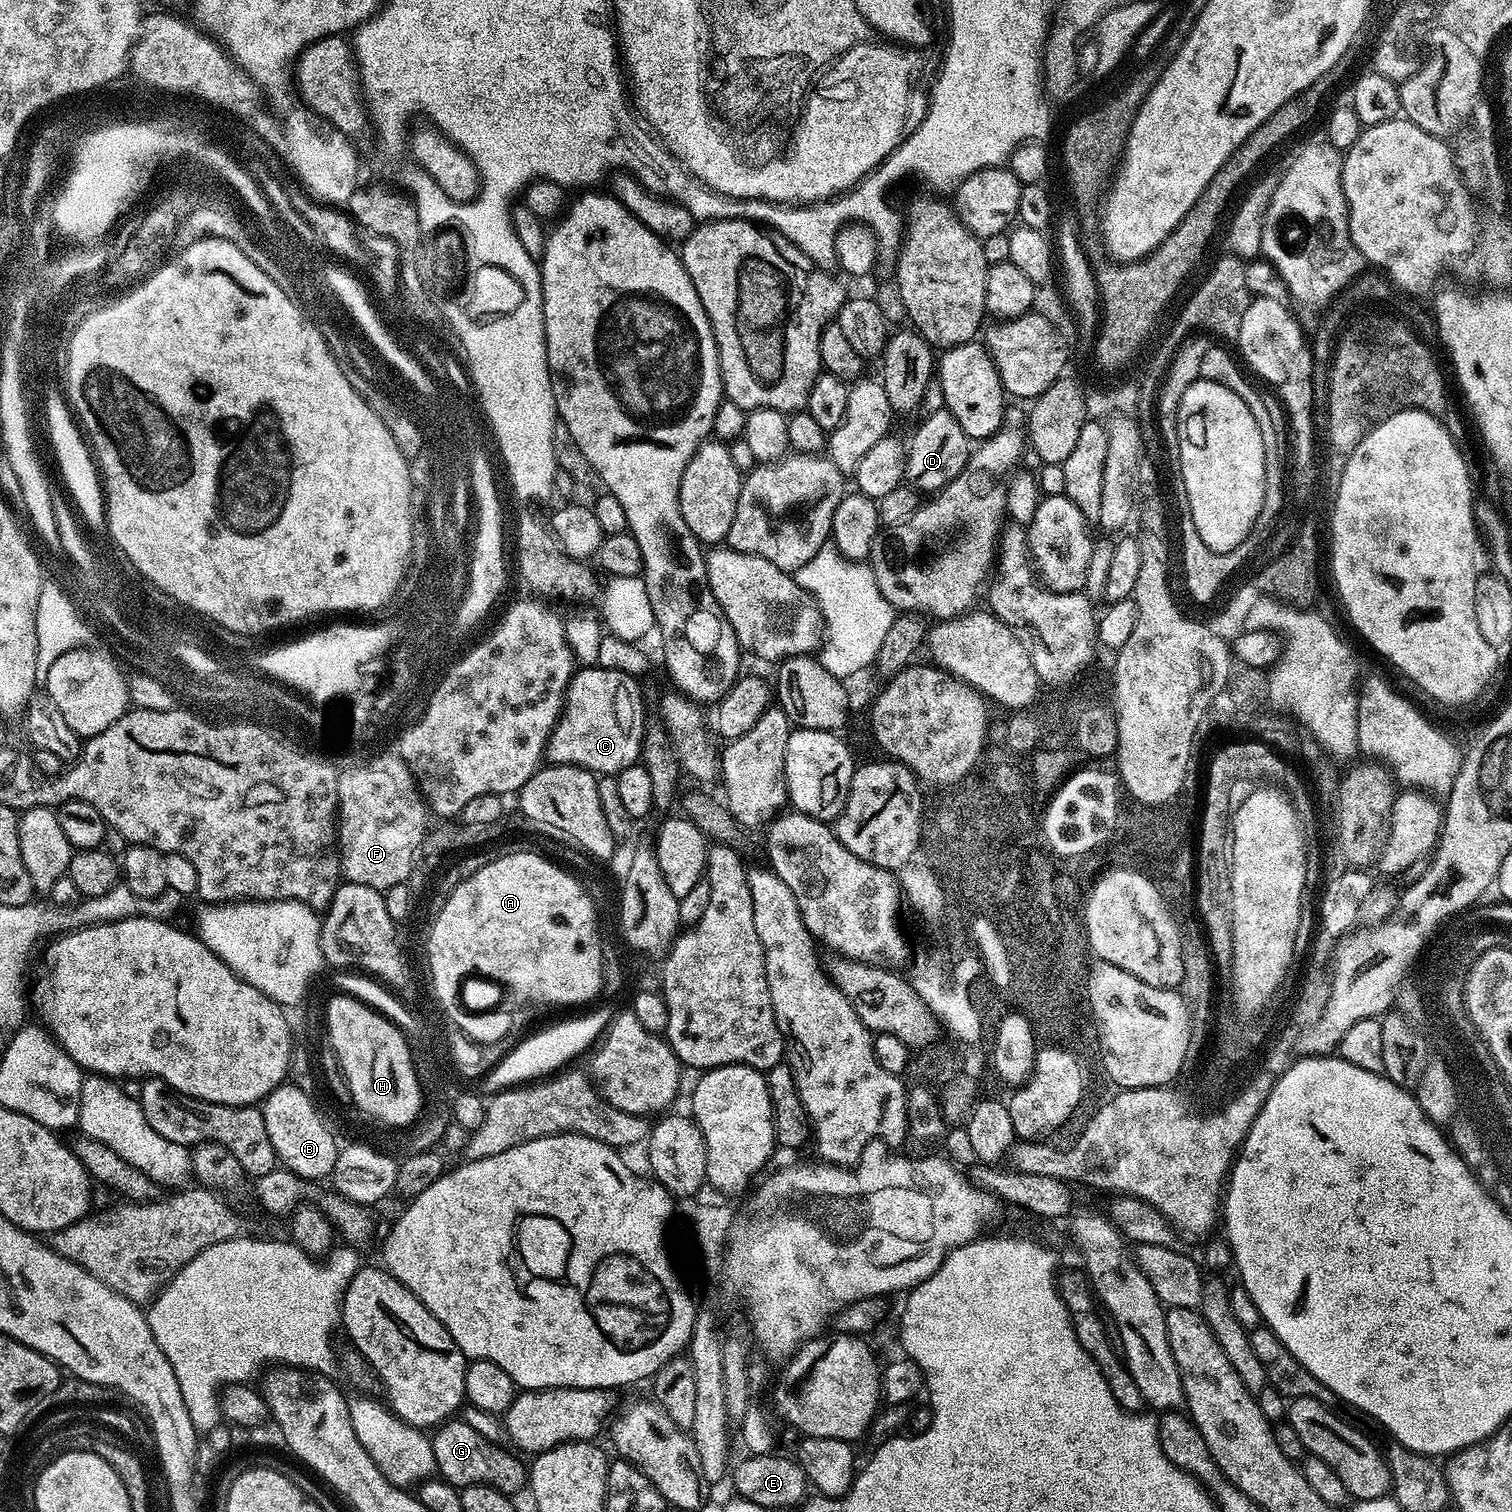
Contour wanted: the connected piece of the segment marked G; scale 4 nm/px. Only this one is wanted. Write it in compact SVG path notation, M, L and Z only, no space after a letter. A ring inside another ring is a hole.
M452 1418L447 1422L439 1425L431 1433L432 1449L434 1450L434 1462L436 1463L436 1472L439 1479L445 1480L448 1484L453 1484L455 1488L461 1489L466 1486L474 1486L475 1484L485 1484L486 1486L494 1486L494 1490L502 1490L502 1494L515 1497L516 1492L525 1491L526 1485L530 1480L529 1469L510 1452L504 1444L495 1444L486 1438L482 1438L482 1434L478 1434L478 1430L474 1430L474 1426L467 1424L462 1418Z

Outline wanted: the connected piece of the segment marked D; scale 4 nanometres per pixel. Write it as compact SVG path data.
M948 409L927 415L923 420L910 442L908 441L904 462L904 481L919 493L934 494L965 468L972 453L972 442Z

